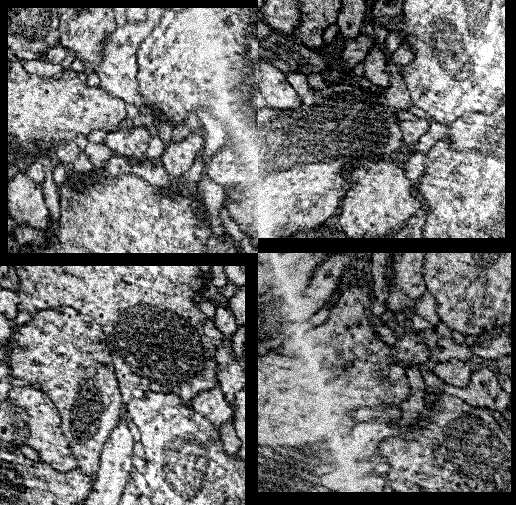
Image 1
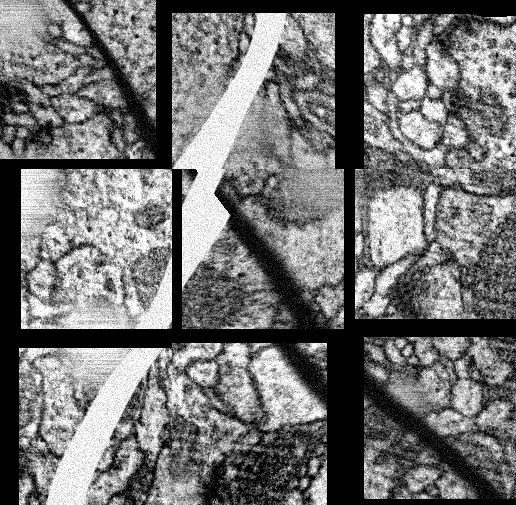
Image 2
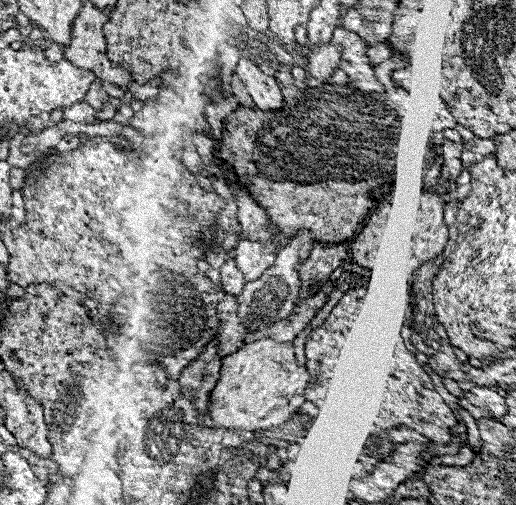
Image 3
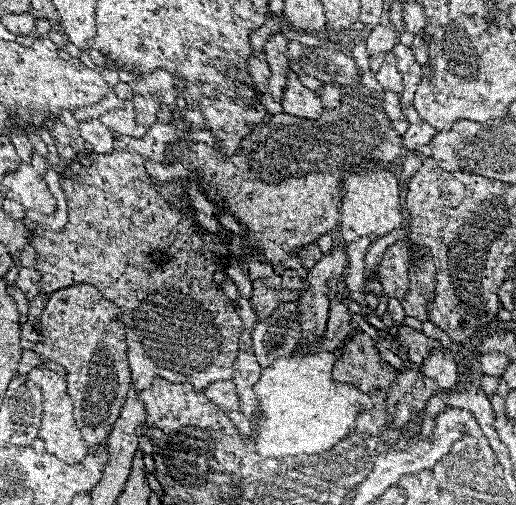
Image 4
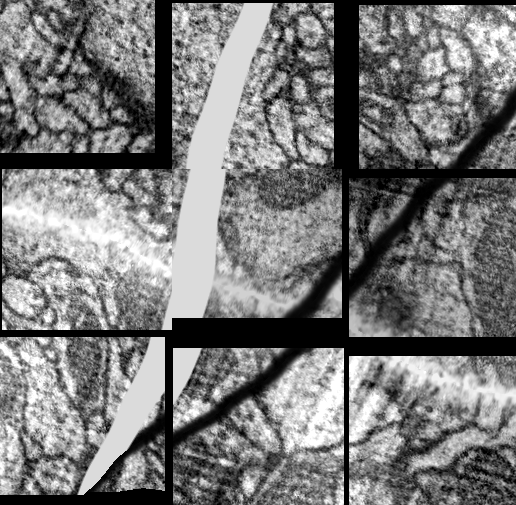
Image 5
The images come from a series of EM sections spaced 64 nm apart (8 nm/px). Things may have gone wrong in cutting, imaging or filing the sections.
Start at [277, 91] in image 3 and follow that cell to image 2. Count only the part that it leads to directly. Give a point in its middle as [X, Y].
[307, 161]

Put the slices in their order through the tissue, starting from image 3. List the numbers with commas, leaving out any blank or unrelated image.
3, 1, 4, 2, 5

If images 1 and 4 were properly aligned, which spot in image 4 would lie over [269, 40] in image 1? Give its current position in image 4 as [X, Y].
[289, 45]

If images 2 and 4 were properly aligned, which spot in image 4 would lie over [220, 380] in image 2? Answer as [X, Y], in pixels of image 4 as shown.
[235, 398]

